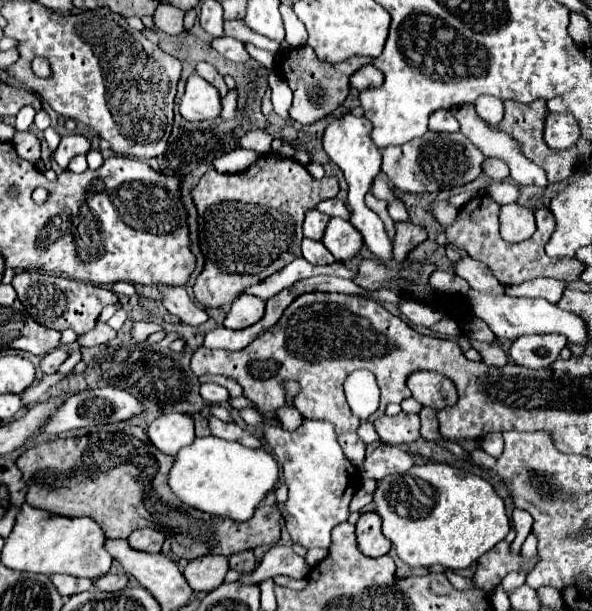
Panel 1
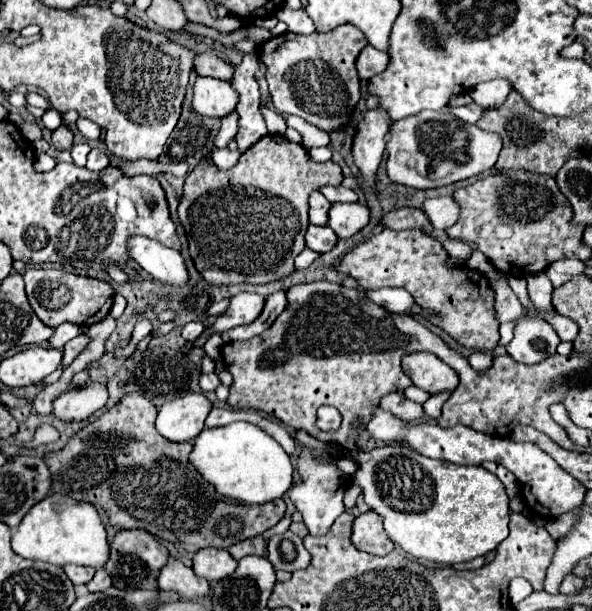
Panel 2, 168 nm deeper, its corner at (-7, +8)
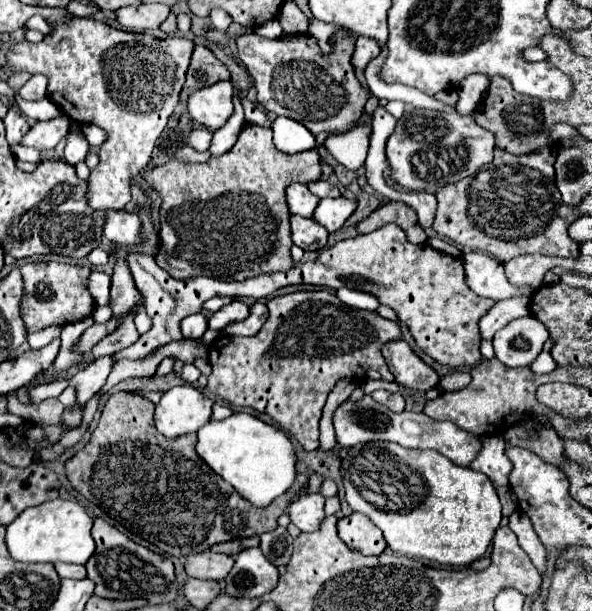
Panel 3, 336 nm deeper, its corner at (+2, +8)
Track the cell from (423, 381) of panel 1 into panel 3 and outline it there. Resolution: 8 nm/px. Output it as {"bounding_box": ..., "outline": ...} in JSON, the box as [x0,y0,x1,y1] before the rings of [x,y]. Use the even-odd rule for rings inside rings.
{"bounding_box":[385,340,441,392],"outline":[[[405,340],[387,344],[385,352],[385,356],[391,356],[387,360],[389,370],[393,372],[395,382],[399,382],[401,386],[415,392],[427,392],[439,384],[441,376],[431,366],[427,366]]]}

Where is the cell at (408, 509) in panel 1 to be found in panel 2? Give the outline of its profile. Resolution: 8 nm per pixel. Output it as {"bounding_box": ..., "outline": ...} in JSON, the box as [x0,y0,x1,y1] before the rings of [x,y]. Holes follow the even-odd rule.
{"bounding_box":[354,444,508,564],"outline":[[[384,444],[368,452],[358,452],[360,468],[354,474],[354,484],[362,488],[364,502],[370,510],[384,518],[384,530],[390,540],[414,558],[424,558],[438,564],[468,562],[492,552],[508,536],[508,496],[502,482],[482,466],[460,466],[442,460],[432,460],[416,450],[396,444]]]}

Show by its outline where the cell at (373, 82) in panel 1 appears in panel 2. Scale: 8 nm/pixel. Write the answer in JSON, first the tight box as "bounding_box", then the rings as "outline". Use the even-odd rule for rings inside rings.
{"bounding_box":[356,46,390,80],"outline":[[[366,46],[364,52],[360,52],[360,56],[356,58],[356,68],[362,80],[370,80],[372,76],[380,74],[386,70],[390,56],[382,50],[376,50],[374,46]]]}

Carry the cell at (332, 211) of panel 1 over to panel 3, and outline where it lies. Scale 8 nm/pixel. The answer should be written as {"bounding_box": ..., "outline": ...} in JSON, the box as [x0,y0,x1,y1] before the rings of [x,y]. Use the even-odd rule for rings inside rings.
{"bounding_box":[309,180,341,198],"outline":[[[319,180],[319,182],[311,182],[309,184],[309,190],[317,196],[317,198],[339,198],[341,192],[337,186],[333,186],[331,182],[327,180]]]}

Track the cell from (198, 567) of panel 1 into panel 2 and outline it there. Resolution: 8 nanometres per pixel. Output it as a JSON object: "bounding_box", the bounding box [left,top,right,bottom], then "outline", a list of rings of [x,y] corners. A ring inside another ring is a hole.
{"bounding_box":[194,548,238,582],"outline":[[[204,548],[196,552],[194,556],[194,572],[200,578],[206,578],[210,582],[222,580],[230,576],[236,570],[238,562],[230,556],[228,550],[216,550],[216,548]]]}

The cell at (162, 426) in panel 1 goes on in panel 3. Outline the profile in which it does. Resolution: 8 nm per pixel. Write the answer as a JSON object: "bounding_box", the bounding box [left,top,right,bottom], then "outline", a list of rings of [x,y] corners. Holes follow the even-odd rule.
{"bounding_box":[155,384,213,438],"outline":[[[191,384],[175,386],[155,406],[155,428],[167,438],[197,432],[209,420],[211,406],[213,400]]]}

